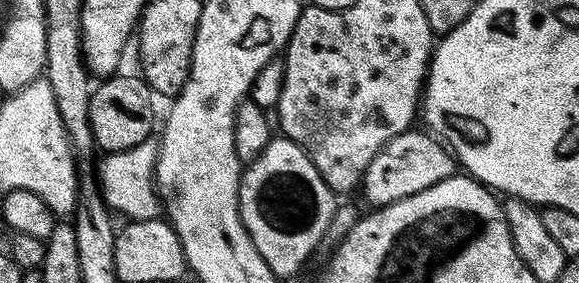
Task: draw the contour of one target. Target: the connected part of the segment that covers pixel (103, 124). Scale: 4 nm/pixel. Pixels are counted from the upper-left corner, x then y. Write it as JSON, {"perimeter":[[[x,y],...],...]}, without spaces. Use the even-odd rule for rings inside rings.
{"perimeter":[[[118,73],[99,82],[90,94],[88,109],[89,127],[92,129],[95,146],[105,154],[123,153],[150,137],[155,132],[151,98],[150,85],[137,74]]]}

